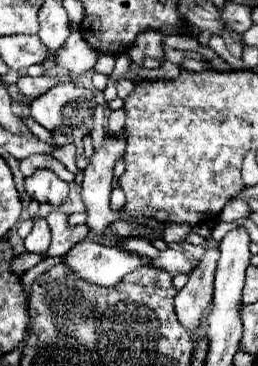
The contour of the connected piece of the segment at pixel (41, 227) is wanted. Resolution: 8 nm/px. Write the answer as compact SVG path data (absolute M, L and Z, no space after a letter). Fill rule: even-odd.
M36 218L32 232L24 238L24 248L28 252L44 254L48 250L48 246L50 246L50 238L52 238L52 234L50 234L48 222L44 218Z

